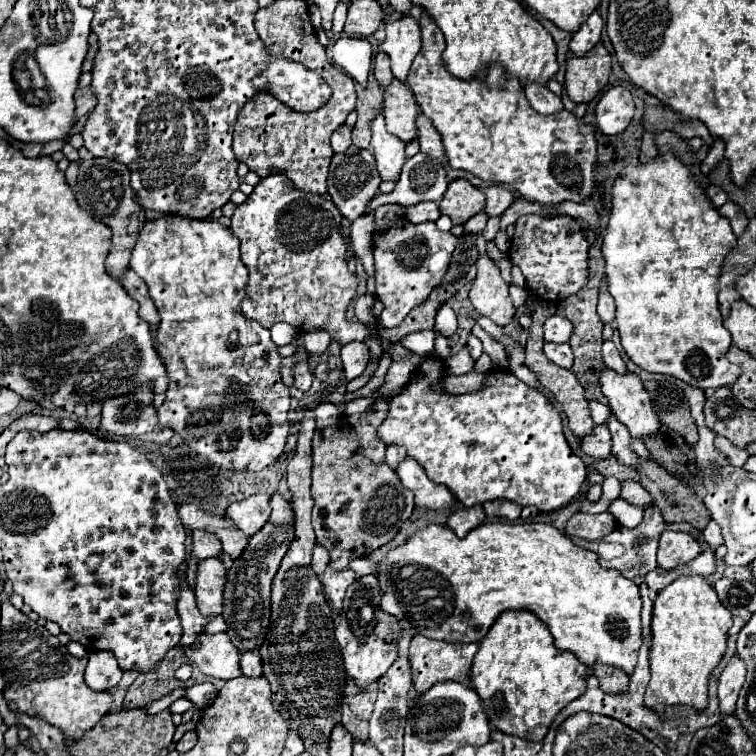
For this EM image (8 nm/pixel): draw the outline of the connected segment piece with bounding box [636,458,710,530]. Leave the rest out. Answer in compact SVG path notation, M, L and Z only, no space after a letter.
M638 458L636 472L640 476L640 484L652 494L654 504L660 508L668 524L688 522L700 530L706 528L710 522L710 512L694 492L686 490L678 482L678 478L650 458Z

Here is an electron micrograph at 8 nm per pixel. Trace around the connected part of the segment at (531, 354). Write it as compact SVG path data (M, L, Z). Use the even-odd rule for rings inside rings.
M532 325L529 328L530 336L528 336L528 342L526 342L526 366L528 366L534 374L538 374L538 380L542 382L542 386L546 386L546 388L554 394L554 398L562 404L562 408L564 408L564 412L566 412L566 416L568 416L568 422L570 422L570 430L572 430L578 438L584 438L584 436L590 434L590 430L594 428L594 422L592 422L590 410L588 410L588 402L586 402L586 398L584 398L584 390L582 390L582 386L578 384L576 376L574 376L570 370L560 368L558 364L550 362L550 360L544 356L544 352L542 352L542 344L544 344L542 330L535 330L537 327Z

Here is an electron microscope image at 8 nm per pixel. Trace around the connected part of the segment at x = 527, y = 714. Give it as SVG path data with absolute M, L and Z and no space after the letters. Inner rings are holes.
M504 610L480 640L470 680L482 700L488 722L504 734L542 740L558 710L578 698L588 668L572 652L558 650L540 618L528 610Z

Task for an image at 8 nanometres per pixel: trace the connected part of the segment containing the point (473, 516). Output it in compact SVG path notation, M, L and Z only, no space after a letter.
M482 506L460 508L448 518L448 528L452 528L458 538L464 538L470 530L480 526L484 520L486 520L486 514L484 514Z

